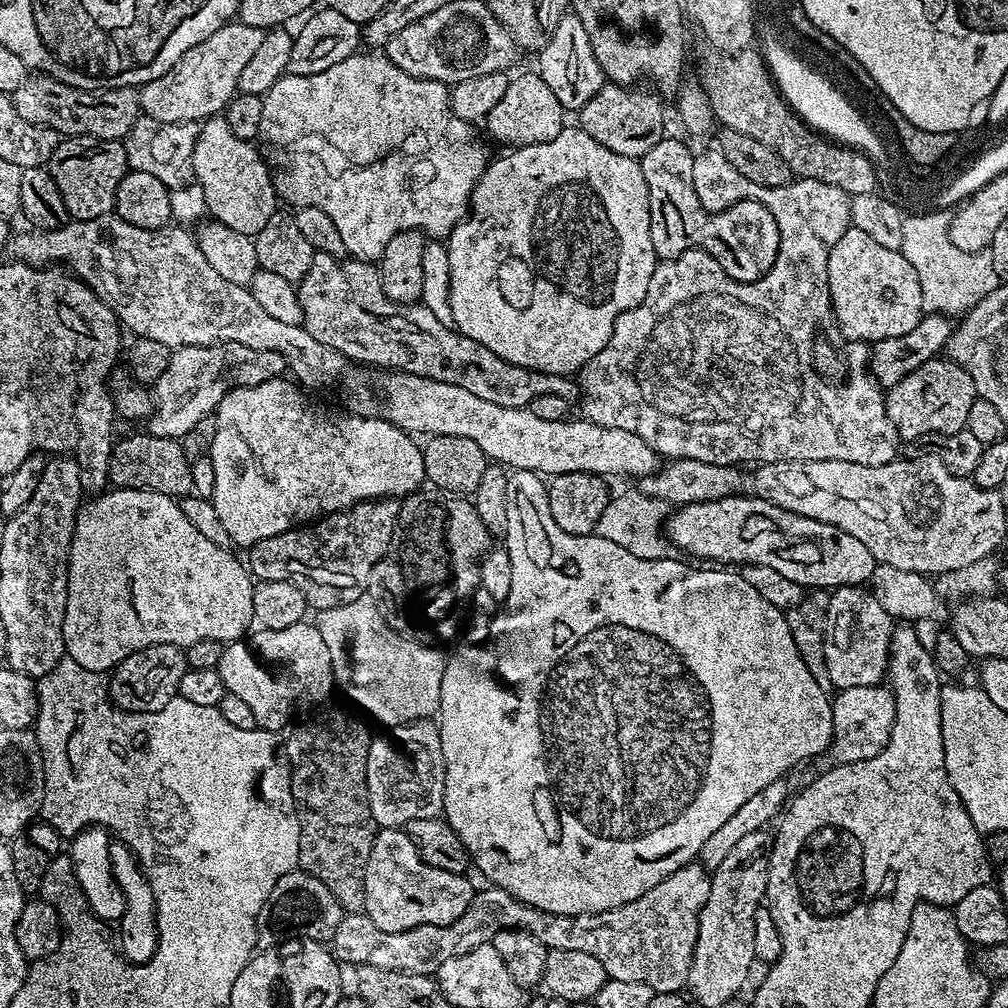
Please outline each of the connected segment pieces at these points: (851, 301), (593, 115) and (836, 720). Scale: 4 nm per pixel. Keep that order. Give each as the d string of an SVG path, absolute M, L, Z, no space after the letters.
M853 226L844 231L842 238L834 242L834 250L830 250L828 290L832 299L834 324L843 339L845 336L848 340L875 342L886 338L898 338L898 334L907 334L909 330L914 330L920 317L925 315L922 306L922 286L918 282L918 274L914 274L914 266L906 262L900 251L886 249L881 243L874 242L865 231Z
M606 82L590 102L577 111L577 123L584 132L590 134L592 141L601 143L623 157L640 160L666 134L662 98L655 91L652 93L644 88L647 87Z
M850 686L839 689L832 700L832 746L830 756L836 764L853 764L862 762L866 758L874 758L886 745L896 721L896 698L887 687Z

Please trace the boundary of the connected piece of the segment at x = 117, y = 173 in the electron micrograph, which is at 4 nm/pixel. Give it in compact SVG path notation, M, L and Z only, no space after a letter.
M69 136L61 139L46 167L58 186L62 202L66 202L66 210L72 220L89 220L109 215L116 206L118 182L122 182L130 170L121 141L93 136Z

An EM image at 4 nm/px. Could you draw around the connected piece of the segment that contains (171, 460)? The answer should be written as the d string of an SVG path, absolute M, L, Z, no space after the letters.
M124 436L113 443L107 453L108 484L112 488L133 488L166 494L173 498L189 495L192 487L192 460L183 452L179 439L171 436Z

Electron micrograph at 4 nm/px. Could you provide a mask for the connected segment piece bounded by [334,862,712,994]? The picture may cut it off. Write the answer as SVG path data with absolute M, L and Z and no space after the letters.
M693 862L682 866L678 870L674 870L674 874L670 874L662 882L658 882L658 886L654 886L654 890L642 894L642 898L634 898L634 902L626 902L626 906L618 906L614 910L606 910L605 912L596 912L592 916L590 914L582 914L581 916L550 914L549 912L538 910L518 898L514 898L506 890L495 886L484 886L481 892L479 889L479 891L473 895L470 906L466 906L462 918L458 918L446 926L430 926L427 924L426 926L414 926L410 930L402 930L401 932L387 932L386 930L378 930L378 926L374 926L374 922L367 914L345 915L344 921L336 928L334 937L334 945L336 944L336 948L334 947L334 952L341 961L349 960L352 966L362 964L366 966L382 966L382 970L398 970L399 972L413 972L414 974L422 974L423 976L432 976L442 966L442 962L446 962L446 958L458 958L458 954L466 954L478 946L491 944L494 934L498 934L502 930L522 930L526 934L532 934L534 938L538 938L538 942L542 942L542 946L546 946L550 950L582 950L582 954L590 954L592 957L598 958L598 962L602 962L602 970L606 970L606 974L610 980L617 980L618 982L642 982L642 986L650 986L653 994L658 992L680 992L688 983L690 966L694 958L694 946L698 942L698 922L702 914L702 906L706 906L706 898L710 898L711 885L712 878L709 869L705 868L704 865L699 862Z

